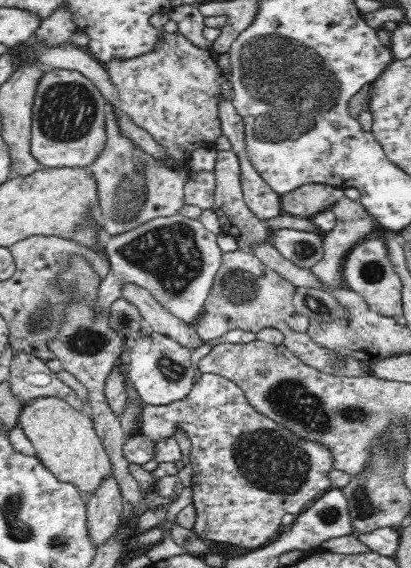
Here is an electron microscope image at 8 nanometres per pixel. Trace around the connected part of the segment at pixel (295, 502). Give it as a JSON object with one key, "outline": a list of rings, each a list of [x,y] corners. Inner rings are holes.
{"outline":[[[201,374],[187,397],[177,402],[166,406],[144,404],[140,431],[156,442],[152,460],[158,464],[181,459],[174,438],[177,431],[184,431],[191,442],[193,489],[195,493],[197,487],[205,489],[203,503],[215,503],[193,503],[196,511],[193,529],[202,539],[228,543],[247,551],[257,550],[275,541],[281,531],[291,528],[296,523],[296,516],[330,489],[330,480],[327,479],[327,472],[332,470],[330,451],[320,443],[299,439],[255,411],[241,388],[221,375]],[[259,493],[265,497],[251,497]],[[275,493],[277,505],[231,505],[275,503]]]}

